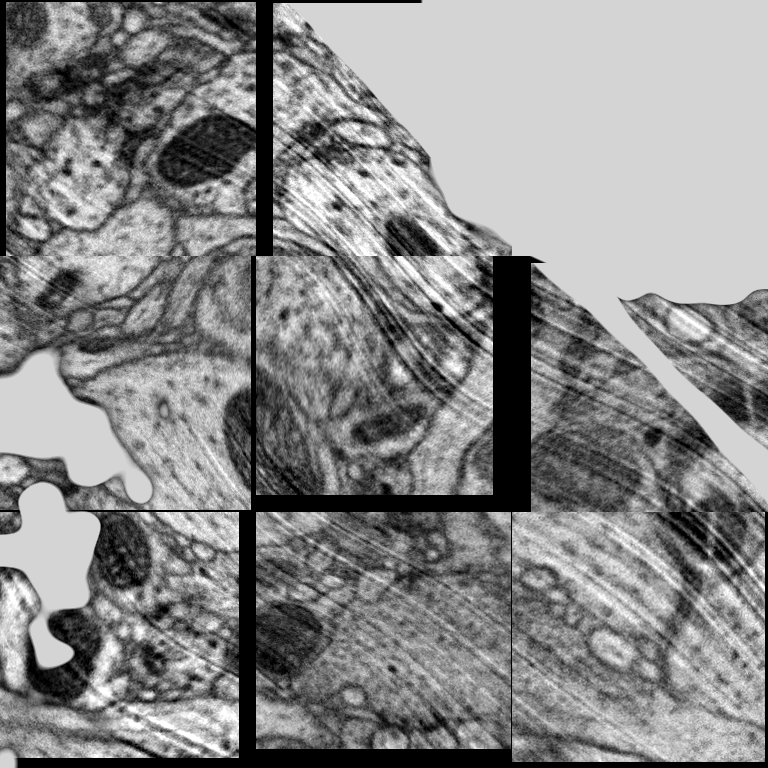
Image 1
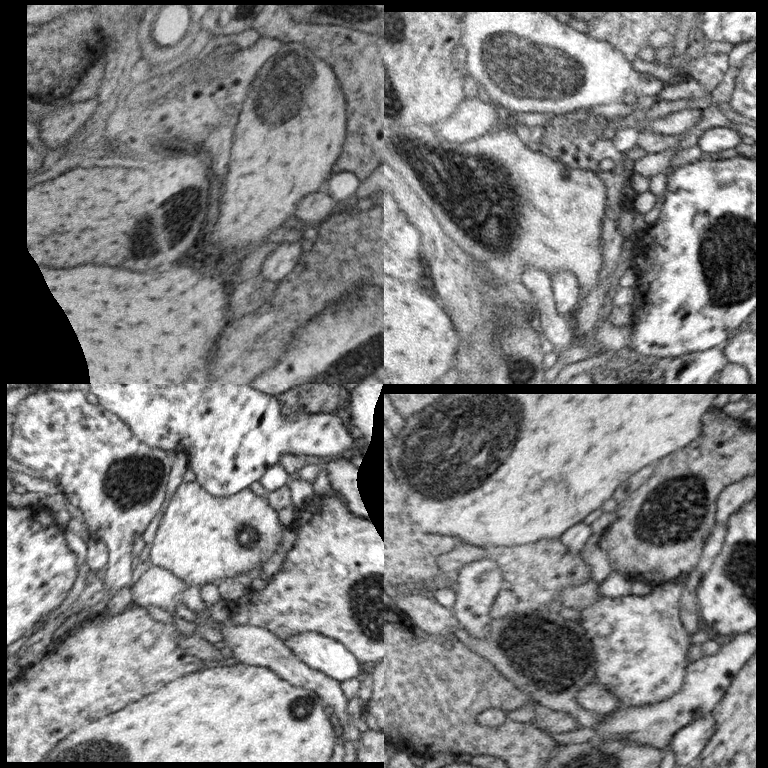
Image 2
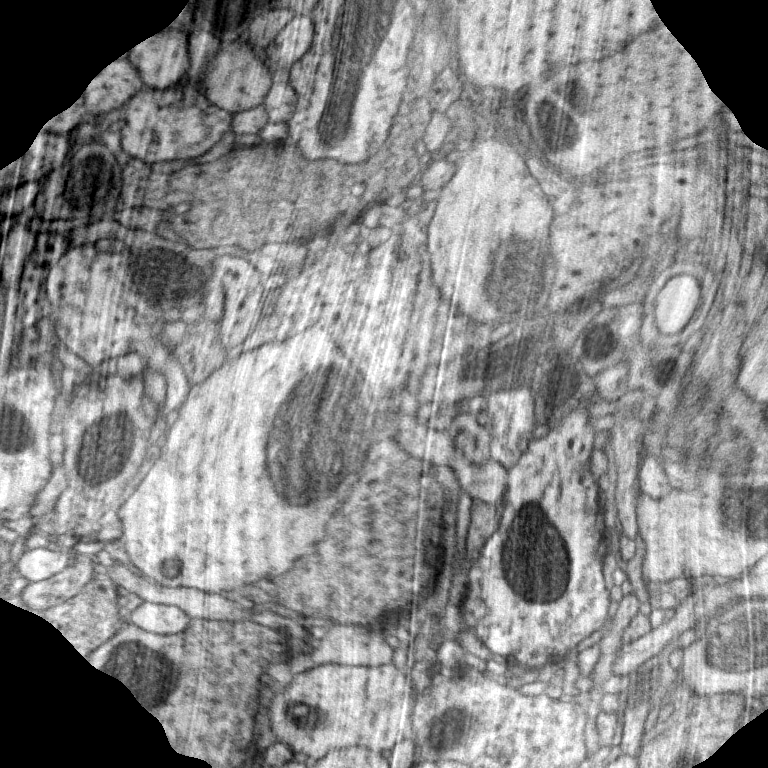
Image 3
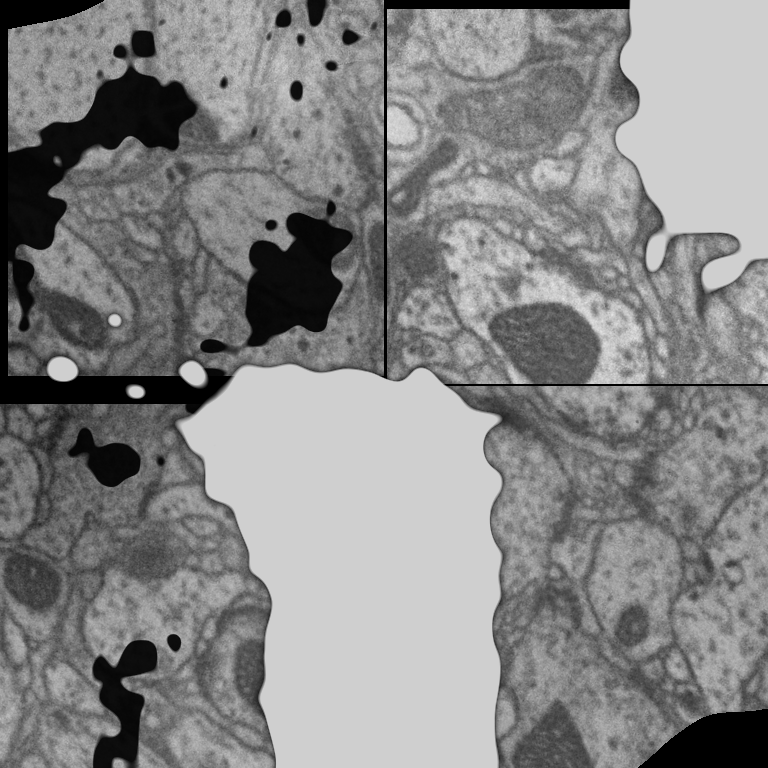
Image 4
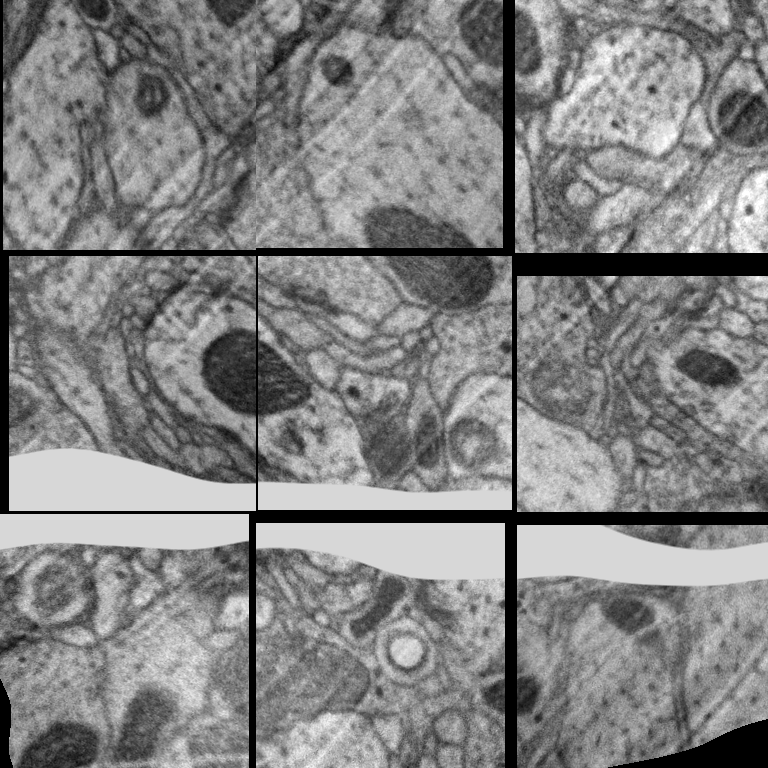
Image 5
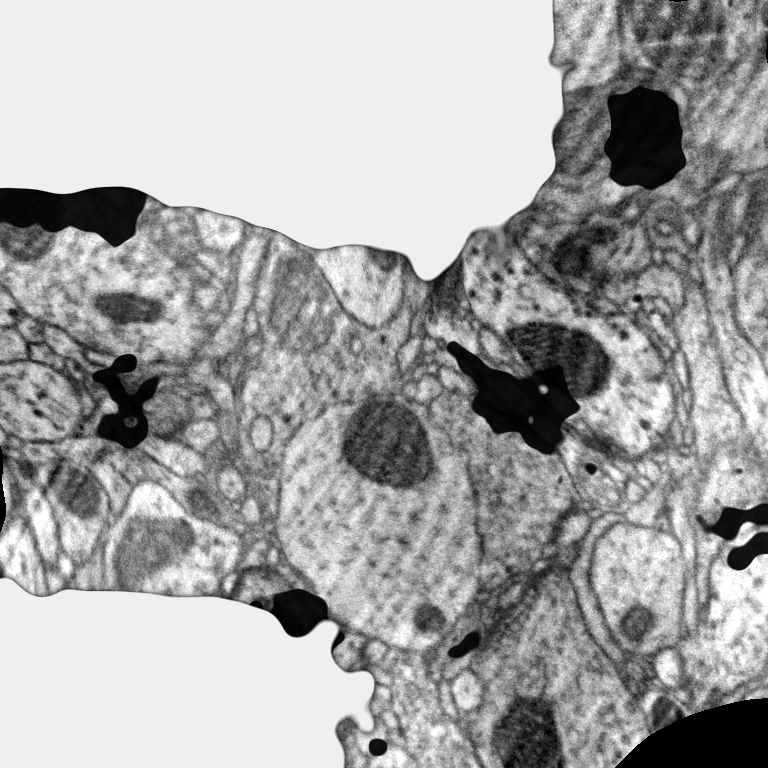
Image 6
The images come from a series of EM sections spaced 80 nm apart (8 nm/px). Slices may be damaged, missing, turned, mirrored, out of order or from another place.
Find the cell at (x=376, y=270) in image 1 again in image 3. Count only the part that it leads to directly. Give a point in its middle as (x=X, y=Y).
(x=483, y=523)

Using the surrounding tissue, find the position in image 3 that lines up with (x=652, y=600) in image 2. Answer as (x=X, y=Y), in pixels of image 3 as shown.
(x=97, y=356)

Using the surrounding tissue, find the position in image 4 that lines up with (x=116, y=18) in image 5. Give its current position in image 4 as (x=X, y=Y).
(x=669, y=691)

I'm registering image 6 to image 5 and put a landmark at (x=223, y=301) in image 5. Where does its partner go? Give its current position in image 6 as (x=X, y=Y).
(x=589, y=430)

